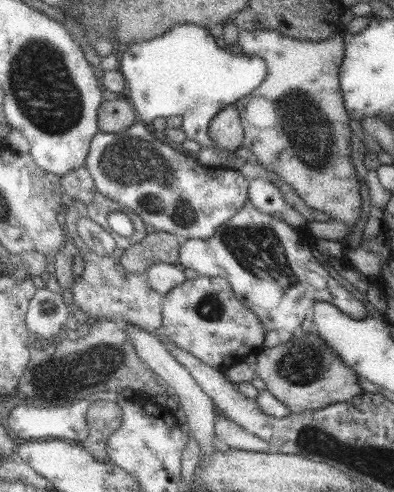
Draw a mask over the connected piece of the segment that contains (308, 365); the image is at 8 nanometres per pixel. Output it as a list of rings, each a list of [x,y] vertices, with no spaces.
[[[313,330],[297,332],[287,342],[260,348],[255,355],[253,368],[256,376],[263,380],[266,391],[289,409],[290,414],[298,415],[333,403],[347,402],[362,393],[361,386],[357,384],[358,375],[343,364],[341,358]]]

